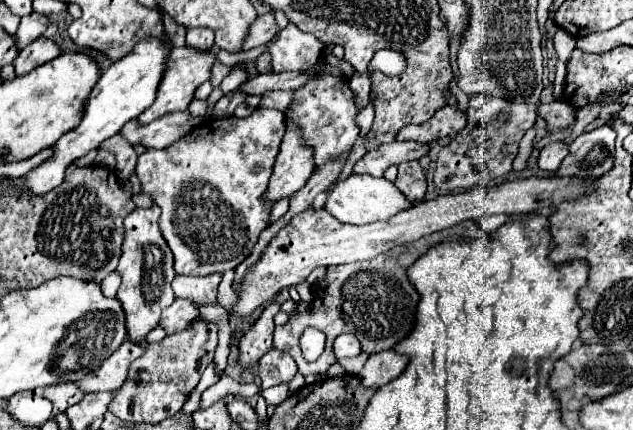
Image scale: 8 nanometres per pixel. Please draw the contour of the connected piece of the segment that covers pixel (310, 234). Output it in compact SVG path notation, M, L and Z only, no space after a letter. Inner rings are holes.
M529 177L529 179L517 179L507 181L497 187L477 187L465 193L457 195L443 195L433 201L425 201L417 207L411 207L407 211L399 211L387 221L375 221L369 225L351 225L341 223L333 219L333 215L319 211L305 211L305 215L297 215L285 231L277 233L273 237L273 243L265 249L265 255L249 269L245 275L241 287L239 287L239 303L233 311L233 315L251 315L259 305L273 299L275 293L279 293L283 287L293 287L307 279L307 275L323 265L343 265L353 261L365 261L373 259L379 253L389 251L391 247L417 241L433 231L447 229L451 225L457 225L465 219L477 219L481 215L493 215L493 213L527 213L527 211L539 211L545 207L553 207L557 203L563 203L567 199L579 199L597 189L599 177L593 179L579 179L579 177Z

